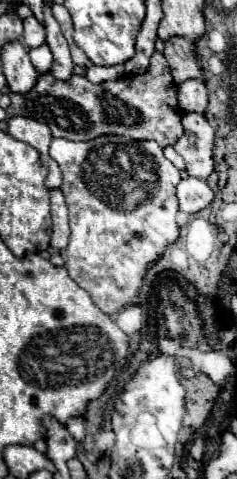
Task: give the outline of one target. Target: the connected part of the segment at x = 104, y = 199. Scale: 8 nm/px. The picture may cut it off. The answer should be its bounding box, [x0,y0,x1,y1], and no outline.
[50,135,180,315]

